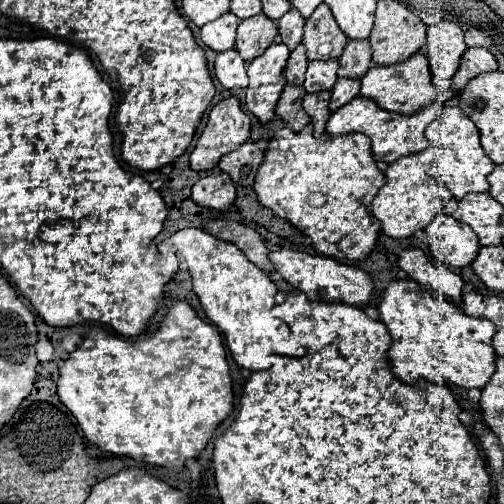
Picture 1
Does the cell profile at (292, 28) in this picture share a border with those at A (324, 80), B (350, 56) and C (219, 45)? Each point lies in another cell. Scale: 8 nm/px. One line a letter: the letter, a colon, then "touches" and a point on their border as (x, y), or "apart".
A: apart
B: apart
C: apart

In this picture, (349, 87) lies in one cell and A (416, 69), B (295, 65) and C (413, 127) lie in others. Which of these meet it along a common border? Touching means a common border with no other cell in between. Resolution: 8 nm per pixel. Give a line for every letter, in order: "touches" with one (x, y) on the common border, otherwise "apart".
A: touches (360, 86)
B: apart
C: touches (345, 104)

